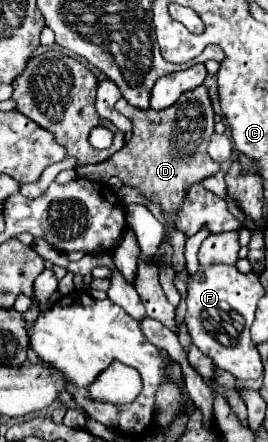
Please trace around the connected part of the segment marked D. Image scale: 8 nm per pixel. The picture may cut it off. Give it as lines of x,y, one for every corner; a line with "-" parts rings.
206,86
194,88
192,92
184,92
172,108
164,108
160,112
148,108
148,112
140,108
132,108
124,98
116,102
116,110
124,116
128,116
134,124
132,128
132,140
124,144
116,156
110,156
108,160
100,164
88,164
88,166
76,166
78,178
88,180
108,180
112,176
118,176
126,186
140,190
140,194
162,208
162,214
168,222
168,228
164,232
162,244
158,252
154,254
154,262
158,268
168,268
172,260
172,244
168,242
168,230
174,230
172,220
176,218
176,212
180,210
180,204
184,202
184,196
188,196
188,188
192,184
200,184
208,176
214,176
220,166
208,156
206,148
210,142
210,136
214,134
214,112
212,104
206,92

